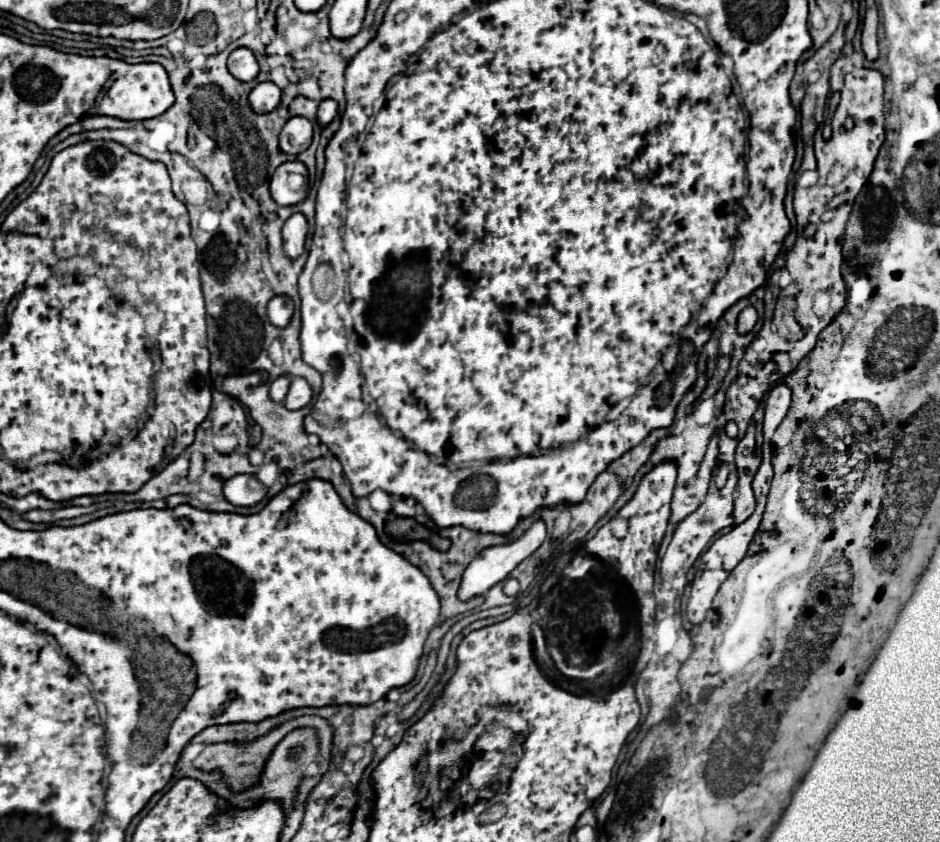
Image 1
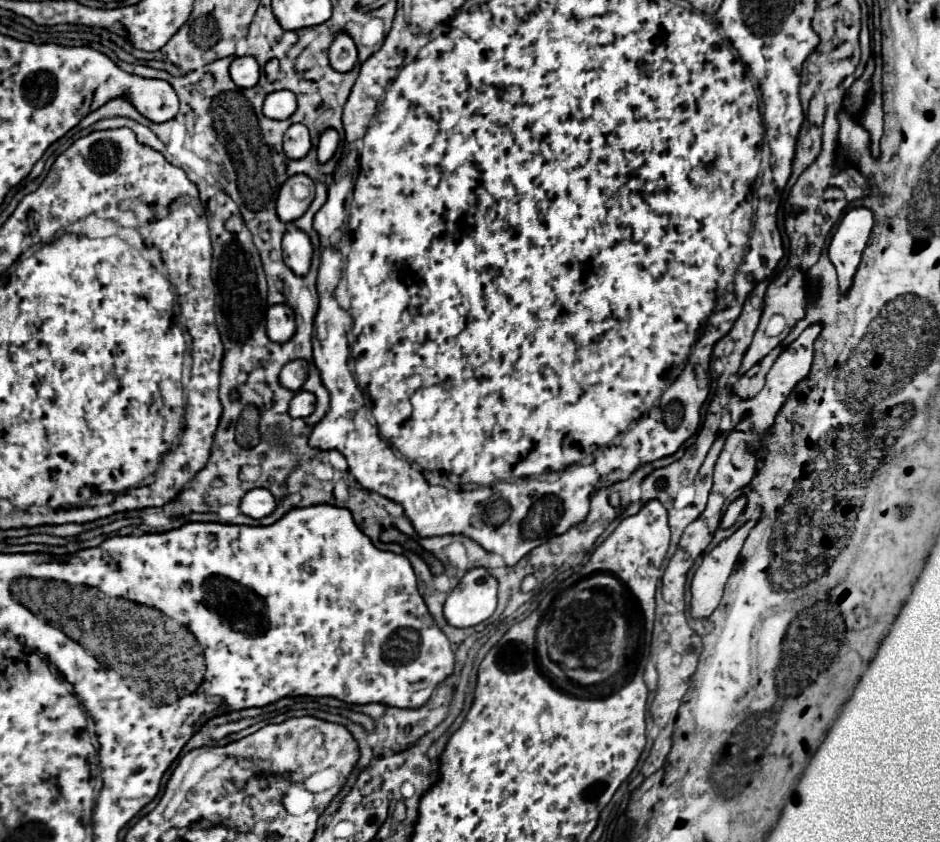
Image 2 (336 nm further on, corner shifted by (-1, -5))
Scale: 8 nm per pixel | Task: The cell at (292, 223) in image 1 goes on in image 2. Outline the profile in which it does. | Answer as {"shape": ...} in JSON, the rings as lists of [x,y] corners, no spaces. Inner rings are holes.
{"shape":[[[289,227],[289,231],[283,237],[283,261],[285,265],[299,277],[309,273],[311,267],[311,257],[313,257],[313,247],[307,237],[297,227]]]}

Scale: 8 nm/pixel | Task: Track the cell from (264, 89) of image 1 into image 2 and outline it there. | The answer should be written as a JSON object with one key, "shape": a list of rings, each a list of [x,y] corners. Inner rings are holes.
{"shape":[[[275,91],[269,93],[263,103],[263,113],[269,119],[289,119],[297,109],[295,93],[291,91]]]}

